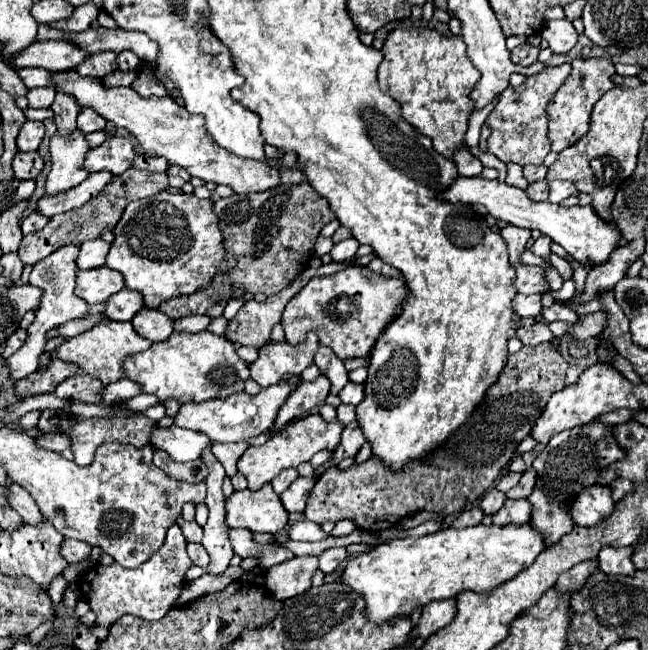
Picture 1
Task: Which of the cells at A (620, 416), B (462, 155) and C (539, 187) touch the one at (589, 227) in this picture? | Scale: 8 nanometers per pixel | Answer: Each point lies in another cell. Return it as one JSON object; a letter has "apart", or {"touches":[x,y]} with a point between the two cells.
{"A":"apart","B":{"touches":[469,176]},"C":{"touches":[534,199]}}

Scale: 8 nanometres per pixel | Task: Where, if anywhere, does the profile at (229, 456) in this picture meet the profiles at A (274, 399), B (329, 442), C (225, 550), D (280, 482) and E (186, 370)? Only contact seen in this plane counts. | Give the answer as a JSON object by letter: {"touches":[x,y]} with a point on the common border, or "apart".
{"A":{"touches":[228,442]},"B":{"touches":[239,457]},"C":{"touches":[218,461]},"D":"apart","E":"apart"}

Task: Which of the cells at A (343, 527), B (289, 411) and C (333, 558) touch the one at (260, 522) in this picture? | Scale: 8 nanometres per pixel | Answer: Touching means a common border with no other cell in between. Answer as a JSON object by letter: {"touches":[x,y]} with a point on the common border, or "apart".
{"A":"apart","B":"apart","C":"apart"}

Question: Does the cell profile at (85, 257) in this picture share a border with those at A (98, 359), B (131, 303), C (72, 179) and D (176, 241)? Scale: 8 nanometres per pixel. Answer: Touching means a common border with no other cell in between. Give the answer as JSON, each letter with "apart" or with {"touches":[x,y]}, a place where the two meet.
{"A":"apart","B":"apart","C":"apart","D":{"touches":[107,254]}}

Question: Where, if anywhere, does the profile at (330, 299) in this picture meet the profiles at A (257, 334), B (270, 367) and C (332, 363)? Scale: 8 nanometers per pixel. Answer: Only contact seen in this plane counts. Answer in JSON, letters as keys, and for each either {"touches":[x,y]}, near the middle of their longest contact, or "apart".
{"A":{"touches":[305,285]},"B":{"touches":[305,338]},"C":{"touches":[333,351]}}

